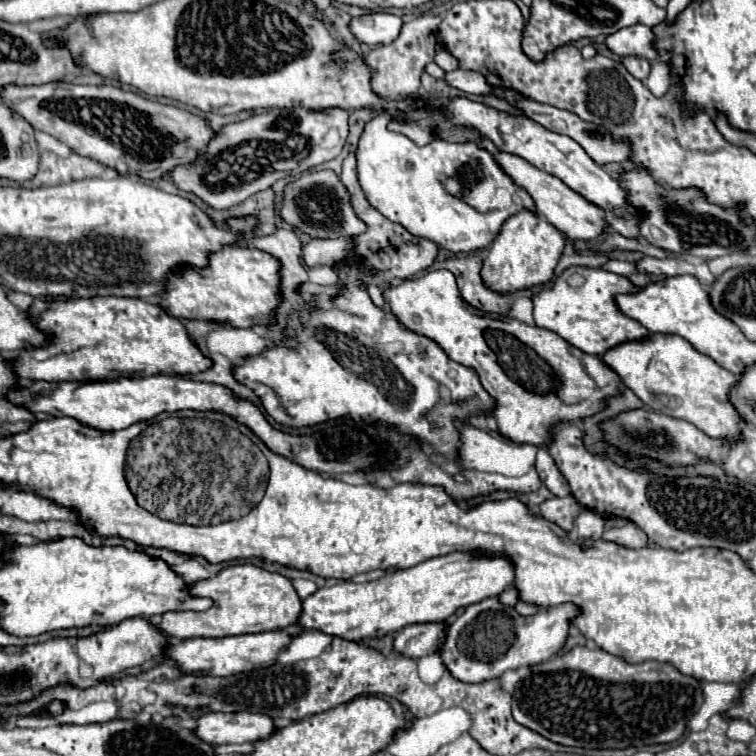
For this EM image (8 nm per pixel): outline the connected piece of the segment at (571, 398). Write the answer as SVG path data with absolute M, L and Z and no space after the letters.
M436 270L414 280L400 280L388 284L382 294L390 304L392 312L398 316L398 320L402 320L406 328L430 336L454 362L474 368L478 372L484 390L496 400L496 406L490 414L496 418L500 434L514 442L544 446L550 442L552 424L592 416L594 412L604 408L604 400L608 396L618 394L622 388L622 382L618 380L616 372L602 364L600 356L584 354L582 350L562 340L558 334L538 326L528 326L510 316L474 314L474 308L460 296L454 274L448 270Z

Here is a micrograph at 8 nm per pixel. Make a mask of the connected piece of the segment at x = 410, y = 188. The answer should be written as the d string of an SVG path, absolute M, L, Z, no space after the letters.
M380 112L364 124L364 132L356 146L358 162L358 180L368 198L368 202L382 212L388 220L402 224L410 234L436 242L440 248L454 254L468 254L474 250L488 248L498 236L506 218L522 208L534 210L530 194L518 186L496 162L496 158L480 148L478 142L448 142L440 136L434 136L430 144L416 146L408 136L388 130L388 124L396 120L394 112Z

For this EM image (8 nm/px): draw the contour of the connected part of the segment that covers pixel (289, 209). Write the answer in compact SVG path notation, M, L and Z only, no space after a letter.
M332 170L304 172L300 178L286 184L278 212L286 224L298 228L300 232L308 234L310 238L328 240L328 238L348 236L348 234L364 234L368 228L356 216L356 212L350 204L350 194L348 194L346 186L342 184L340 176Z

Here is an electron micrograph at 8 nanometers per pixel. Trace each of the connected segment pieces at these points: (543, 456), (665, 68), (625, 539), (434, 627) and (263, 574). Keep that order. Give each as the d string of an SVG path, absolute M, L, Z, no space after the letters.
M546 448L538 450L536 456L536 470L540 474L542 484L556 496L568 496L570 494L570 486L566 482L566 478L560 474L560 470L556 468L552 456L546 452Z
M662 51L659 57L651 63L650 76L646 80L646 86L656 94L662 96L672 84L671 60L672 54Z
M626 524L626 526L620 528L620 530L618 530L618 528L606 530L602 538L604 538L604 540L610 540L610 542L618 542L618 544L633 549L639 549L648 544L646 534L644 534L635 524Z
M428 622L428 624L410 624L404 626L394 640L394 650L410 658L422 658L442 648L446 638L446 624Z
M238 564L238 566L228 566L224 568L218 576L196 582L190 586L190 592L194 596L208 596L214 600L214 606L204 610L204 612L166 612L162 616L162 622L158 628L172 636L172 638L222 638L222 636L236 636L236 634L250 634L250 632L270 632L270 630L282 630L286 626L292 626L298 622L302 614L302 600L296 594L292 580L288 580L282 574L268 572L260 566L254 564Z

